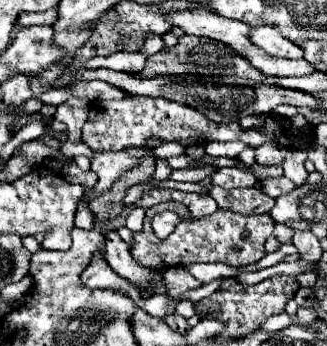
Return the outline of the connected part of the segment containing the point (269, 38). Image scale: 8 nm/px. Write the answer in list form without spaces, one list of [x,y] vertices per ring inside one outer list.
[[[272,27],[250,29],[250,39],[258,47],[262,47],[268,55],[286,57],[286,59],[302,59],[304,57],[304,51],[298,45],[294,45],[290,39],[286,39]]]

